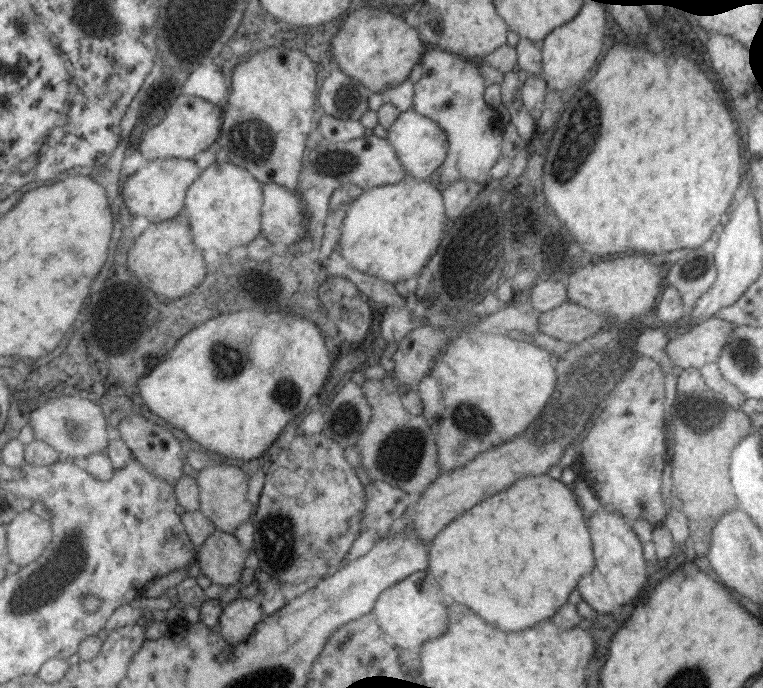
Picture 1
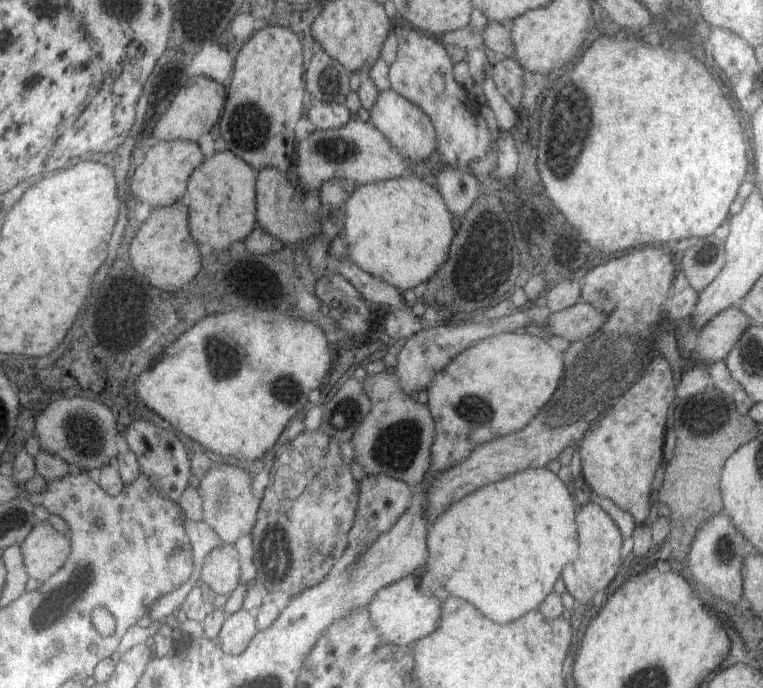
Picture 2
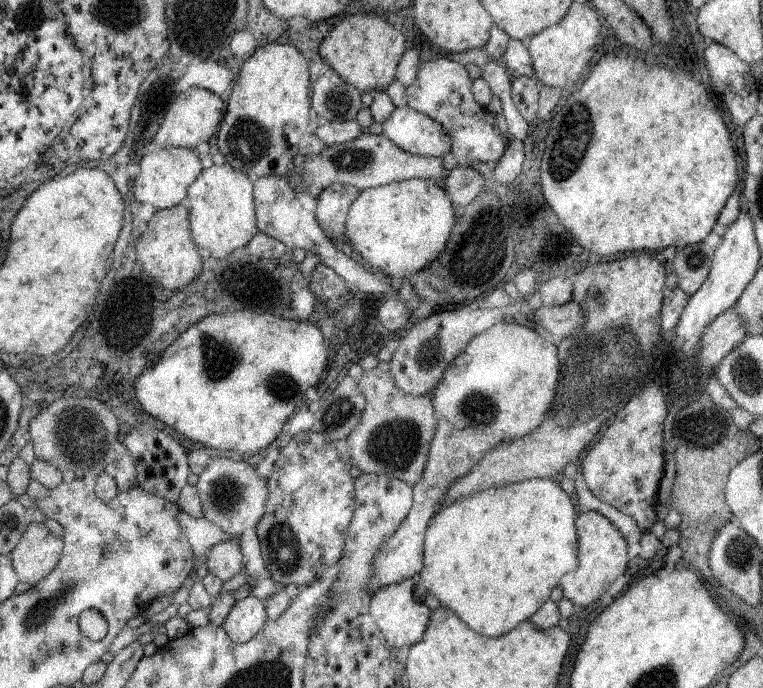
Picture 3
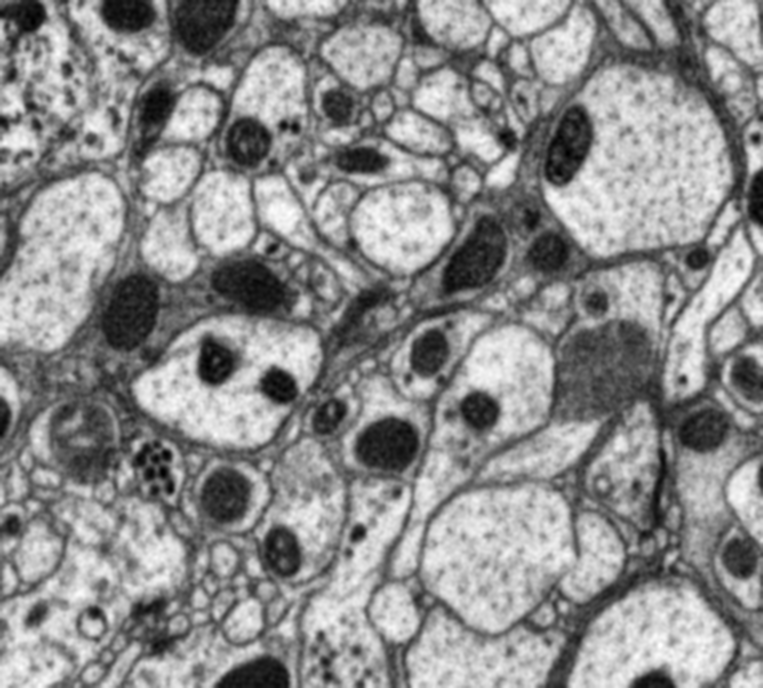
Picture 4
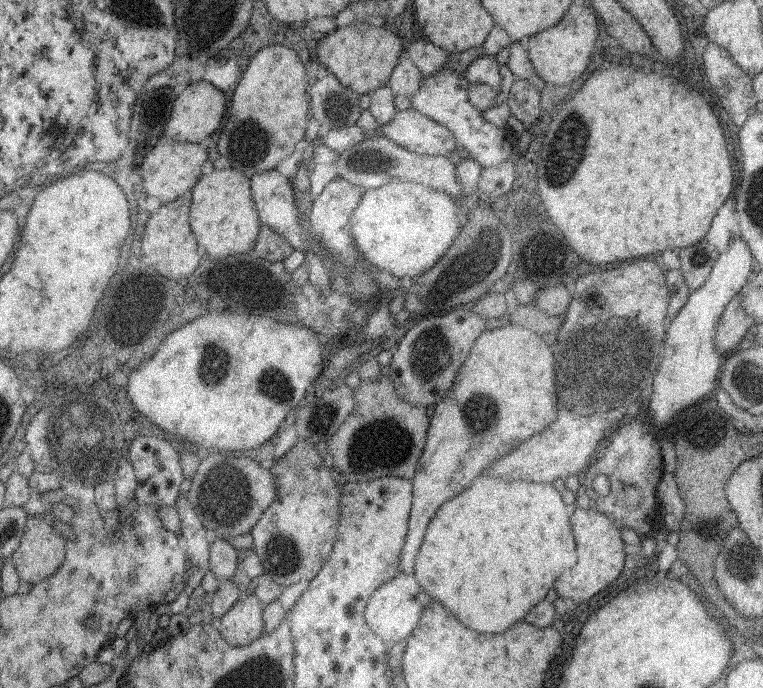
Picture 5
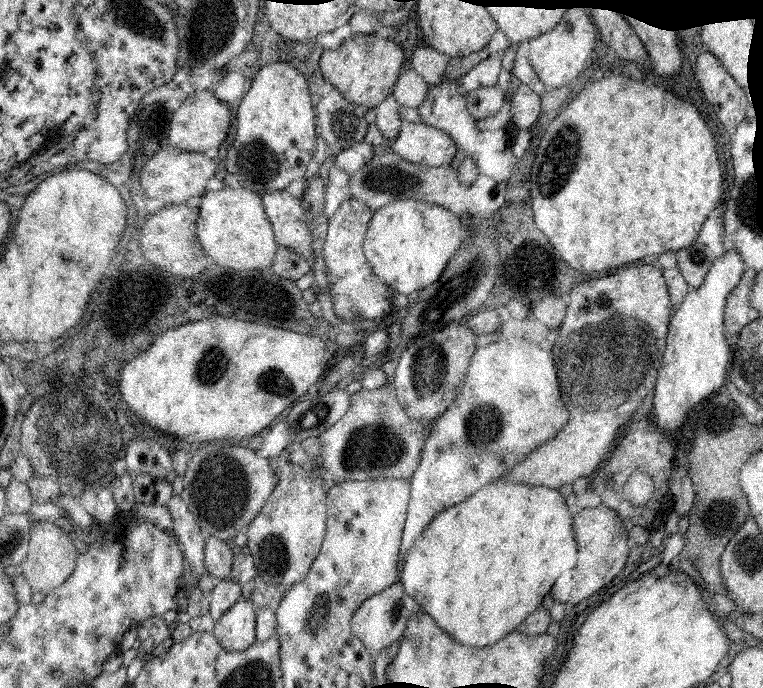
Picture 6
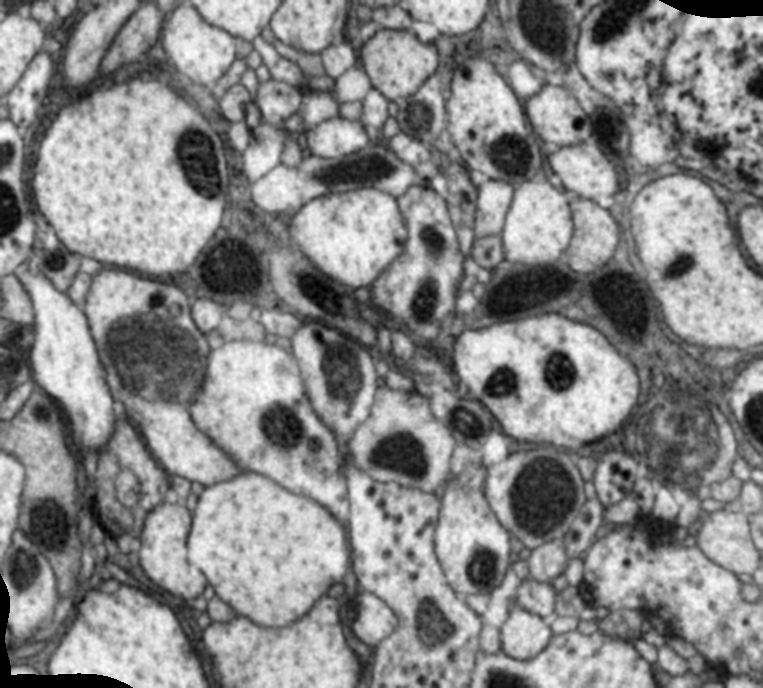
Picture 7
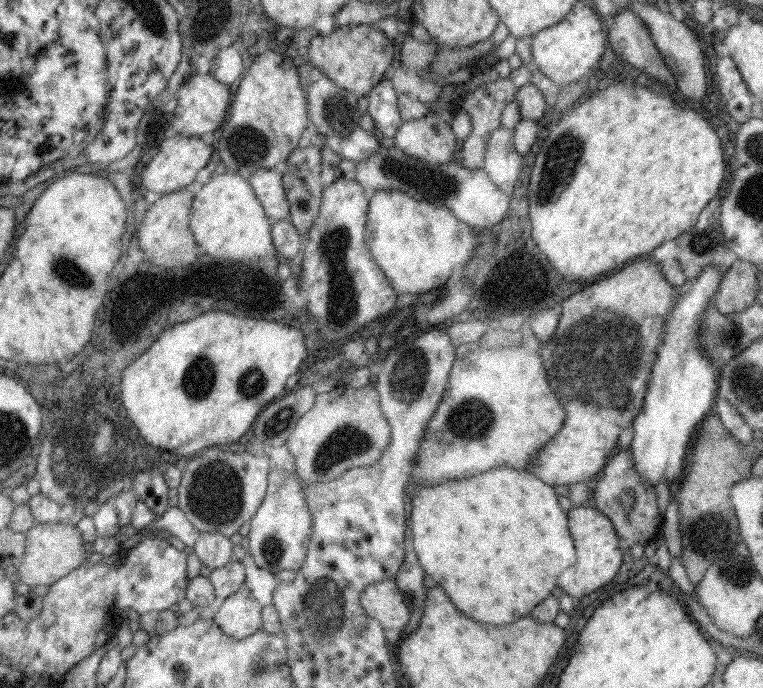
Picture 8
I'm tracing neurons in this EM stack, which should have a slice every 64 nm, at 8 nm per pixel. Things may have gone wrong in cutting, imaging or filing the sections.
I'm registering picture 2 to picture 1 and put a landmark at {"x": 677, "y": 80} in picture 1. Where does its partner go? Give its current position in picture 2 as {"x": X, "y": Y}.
{"x": 678, "y": 71}

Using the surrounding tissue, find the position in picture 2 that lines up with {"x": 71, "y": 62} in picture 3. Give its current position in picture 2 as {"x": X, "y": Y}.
{"x": 87, "y": 50}

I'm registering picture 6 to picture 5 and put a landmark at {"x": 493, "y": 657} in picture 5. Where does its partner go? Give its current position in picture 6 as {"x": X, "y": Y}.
{"x": 486, "y": 671}

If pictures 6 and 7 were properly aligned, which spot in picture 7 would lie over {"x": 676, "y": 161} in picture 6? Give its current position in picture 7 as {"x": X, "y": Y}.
{"x": 77, "y": 164}

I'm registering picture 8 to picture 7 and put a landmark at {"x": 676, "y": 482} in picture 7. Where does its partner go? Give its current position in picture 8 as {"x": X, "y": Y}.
{"x": 98, "y": 496}

